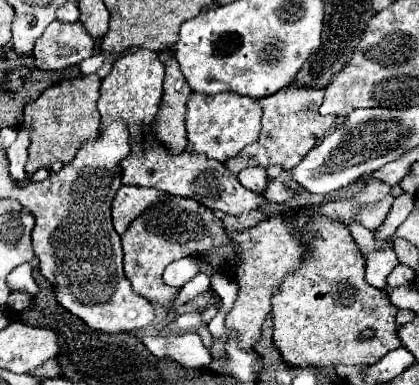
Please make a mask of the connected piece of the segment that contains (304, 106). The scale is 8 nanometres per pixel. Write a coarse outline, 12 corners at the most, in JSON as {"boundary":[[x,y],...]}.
{"boundary":[[286,85],[258,99],[262,131],[246,167],[296,167],[336,125],[314,87]]}

